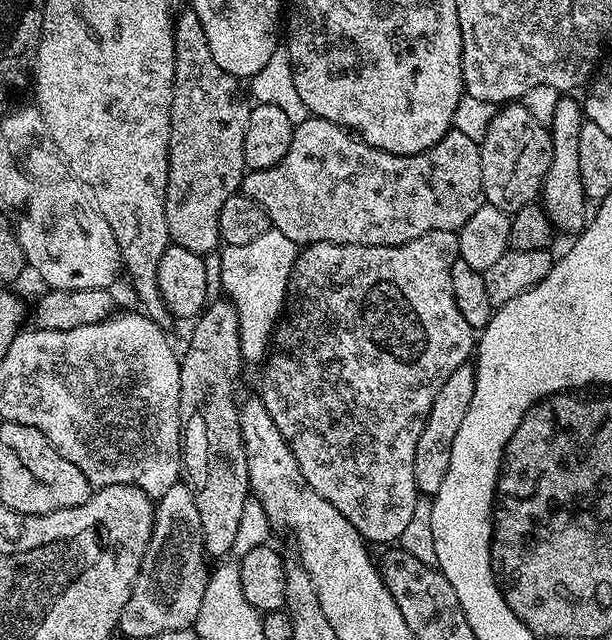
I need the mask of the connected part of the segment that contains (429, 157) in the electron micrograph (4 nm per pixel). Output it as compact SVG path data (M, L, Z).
M308 116L304 122L295 126L293 140L289 144L289 152L285 152L285 156L281 156L281 160L277 164L273 164L273 168L247 170L244 173L241 190L242 193L249 195L253 200L257 200L257 204L261 204L261 208L265 208L274 229L280 230L282 234L289 236L289 240L293 240L297 244L332 242L346 246L400 246L406 242L417 240L434 230L457 232L465 224L465 220L469 220L469 216L473 216L473 212L477 212L477 208L481 208L485 204L483 185L481 184L479 142L469 139L468 136L465 136L465 132L452 128L441 141L433 144L433 148L429 148L420 154L390 154L384 150L377 150L373 146L368 146L366 142L352 136L344 127L335 122L314 116Z

